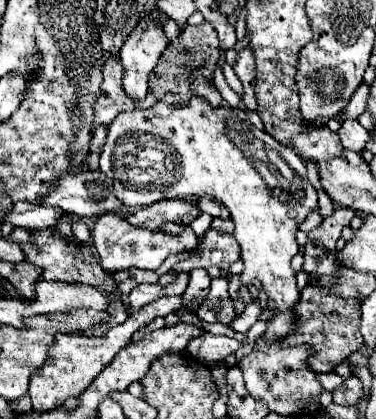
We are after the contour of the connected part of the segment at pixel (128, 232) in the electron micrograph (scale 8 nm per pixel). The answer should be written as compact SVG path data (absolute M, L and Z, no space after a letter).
M107 213L95 221L93 227L93 245L99 255L99 263L107 273L127 271L127 269L138 268L142 270L156 270L170 254L192 250L196 247L198 237L190 226L187 226L182 233L171 235L159 231L153 233L149 230L129 225L123 217L115 213Z

